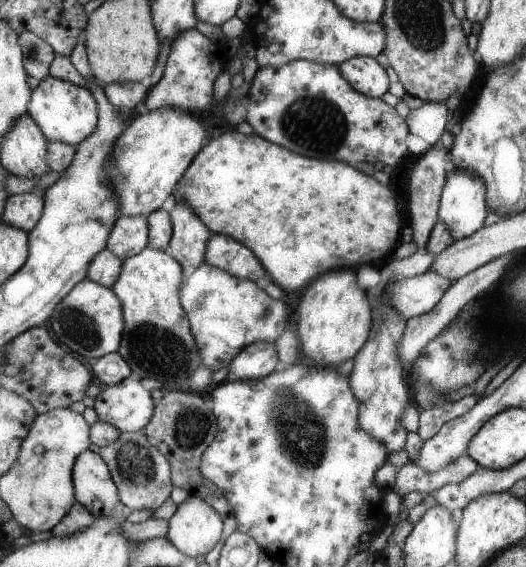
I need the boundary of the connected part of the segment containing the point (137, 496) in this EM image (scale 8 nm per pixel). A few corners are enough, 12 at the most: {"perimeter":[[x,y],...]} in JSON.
{"perimeter":[[140,431],[97,454],[127,512],[155,511],[173,488],[169,463]]}

